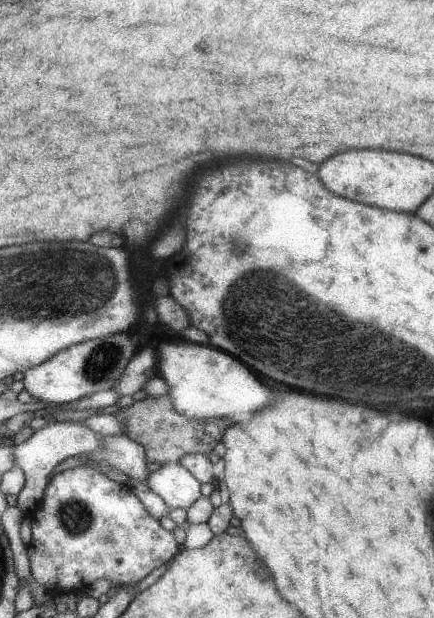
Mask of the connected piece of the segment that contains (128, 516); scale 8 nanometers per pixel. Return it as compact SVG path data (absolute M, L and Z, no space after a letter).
M85 468L59 472L51 477L41 504L30 513L28 525L31 542L27 552L32 576L54 597L70 591L82 594L98 579L106 579L118 586L138 583L154 569L169 564L181 548L174 534L148 513L144 503L127 484L115 482L100 471Z

